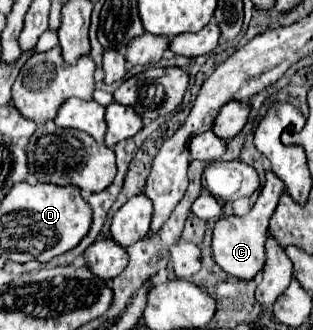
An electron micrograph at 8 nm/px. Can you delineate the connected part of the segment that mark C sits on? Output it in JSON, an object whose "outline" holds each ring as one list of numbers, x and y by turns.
{"outline":[[265,170,265,184,259,192,259,198,255,202,255,206,251,208,249,214,245,216,221,216,215,226,213,226,213,242,211,242,211,250,213,250,213,258,215,262,231,276,237,278,245,278,251,280,259,270,263,270,263,262,265,262,265,250,263,250,263,242,267,238,267,228,269,228,269,218,277,208,279,196,285,190,285,184,271,172]]}

